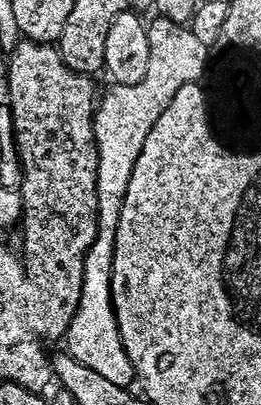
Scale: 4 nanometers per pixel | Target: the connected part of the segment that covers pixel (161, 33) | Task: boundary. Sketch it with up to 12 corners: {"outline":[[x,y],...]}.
{"outline":[[149,19],[151,61],[93,112],[97,236],[67,332],[95,373],[132,388],[111,301],[115,229],[143,141],[209,48]]}

